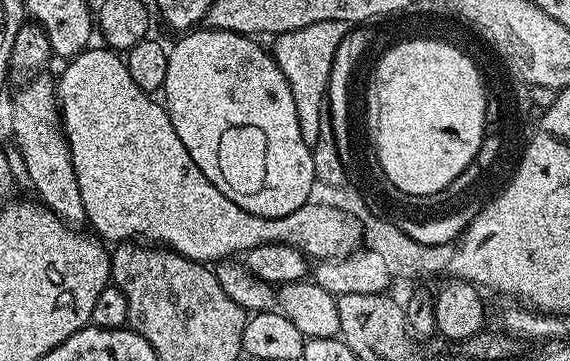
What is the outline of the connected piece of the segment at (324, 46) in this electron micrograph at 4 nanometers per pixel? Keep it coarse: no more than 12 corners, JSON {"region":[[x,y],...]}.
{"region":[[313,22],[274,37],[303,141],[317,142],[333,54],[349,26]]}

